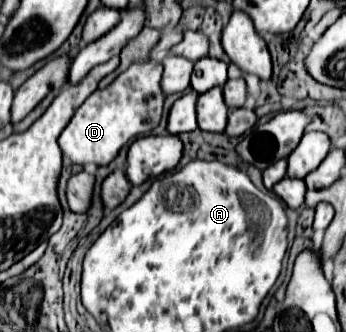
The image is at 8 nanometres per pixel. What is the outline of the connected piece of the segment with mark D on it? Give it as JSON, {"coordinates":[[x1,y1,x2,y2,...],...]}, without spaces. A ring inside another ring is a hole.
{"coordinates":[[172,28,168,34,162,34,160,42,154,50,150,50,148,58,134,62,124,74,120,74,110,86,104,90,96,90,88,96,88,100,74,112,72,120,64,128,58,138,58,144,74,164,96,164,106,166,110,164,118,150,130,142,132,138,150,134,162,118,162,106,166,94,160,88,162,80,162,56,172,52,176,44,182,42,186,28]]}

